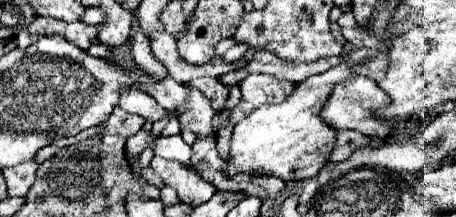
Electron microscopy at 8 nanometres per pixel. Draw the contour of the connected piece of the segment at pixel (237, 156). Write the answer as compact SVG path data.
M337 65L321 75L301 81L293 95L289 95L283 103L261 105L249 117L239 121L235 125L223 175L231 179L237 173L265 173L269 177L279 177L285 183L317 175L317 171L327 163L327 155L335 143L335 129L319 119L319 109L323 107L333 85L351 77L353 73L349 65Z

